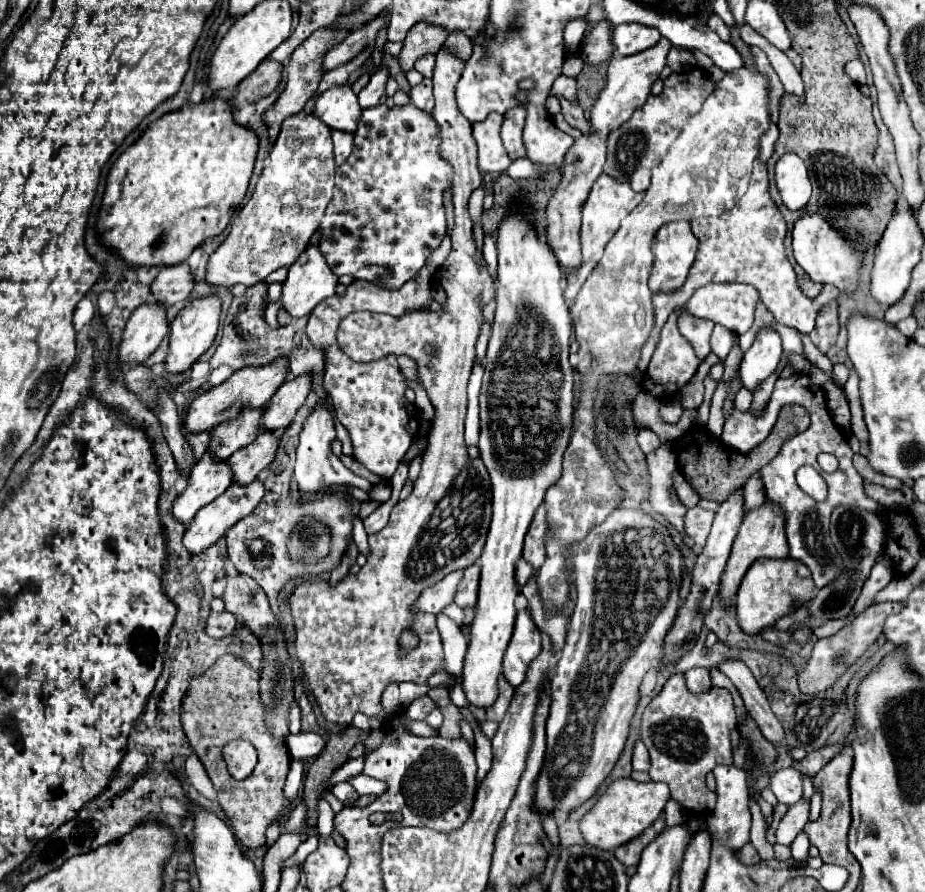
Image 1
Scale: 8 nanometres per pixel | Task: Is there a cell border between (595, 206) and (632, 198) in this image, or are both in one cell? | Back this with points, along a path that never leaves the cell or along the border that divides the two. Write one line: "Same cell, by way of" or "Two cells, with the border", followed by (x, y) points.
Same cell, by way of (614, 209)

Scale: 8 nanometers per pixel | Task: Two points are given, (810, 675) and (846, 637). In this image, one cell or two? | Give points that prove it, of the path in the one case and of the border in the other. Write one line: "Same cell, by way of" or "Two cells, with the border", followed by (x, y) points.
Same cell, by way of (827, 656)

